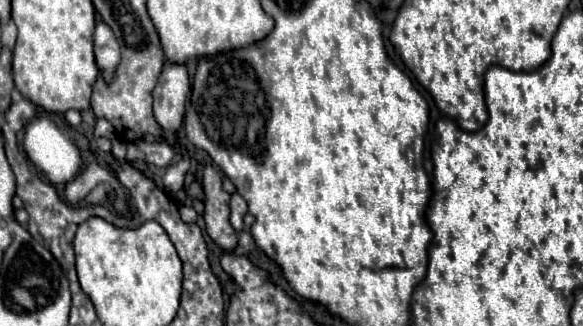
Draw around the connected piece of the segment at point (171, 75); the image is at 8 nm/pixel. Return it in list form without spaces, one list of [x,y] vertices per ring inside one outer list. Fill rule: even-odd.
[[[165,62],[159,82],[153,90],[153,114],[157,124],[167,132],[177,132],[185,116],[185,98],[189,92],[187,68]]]

